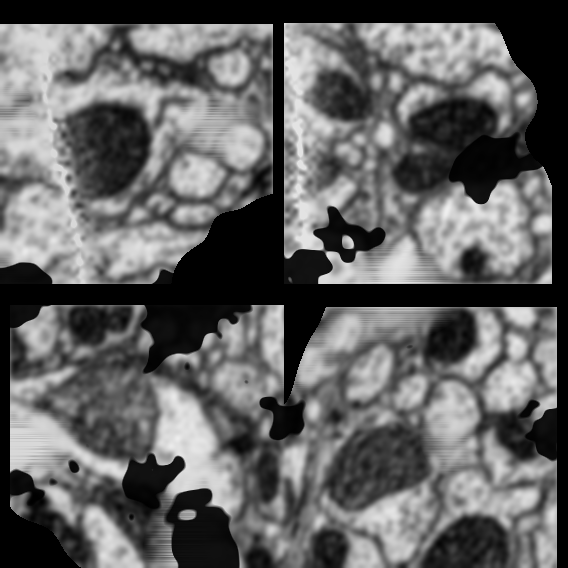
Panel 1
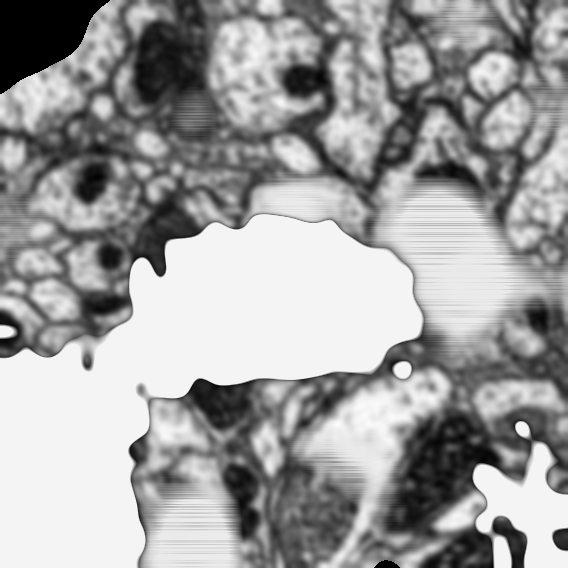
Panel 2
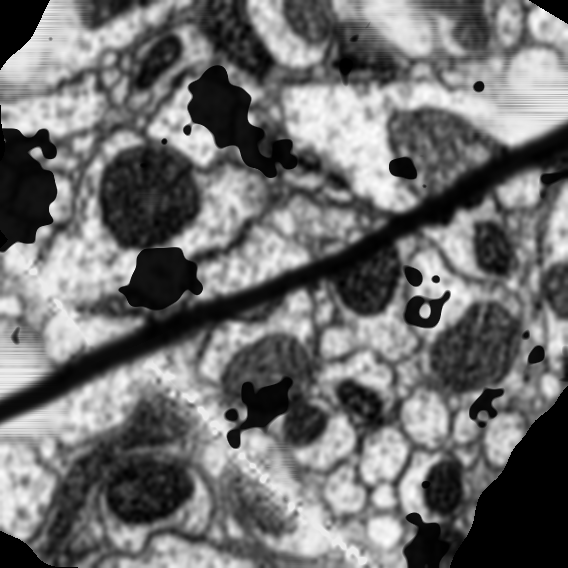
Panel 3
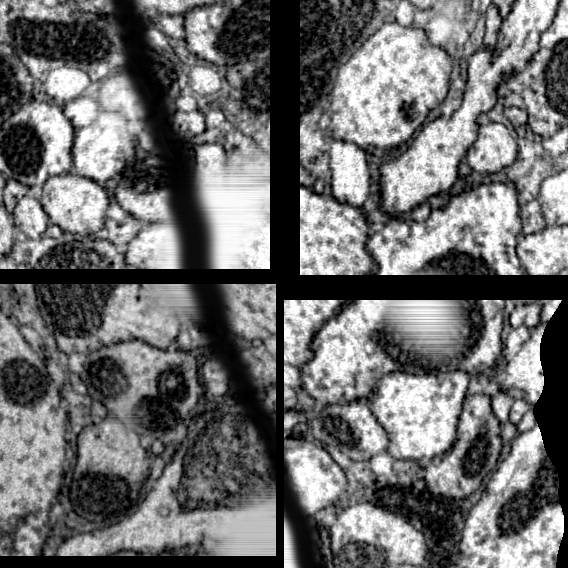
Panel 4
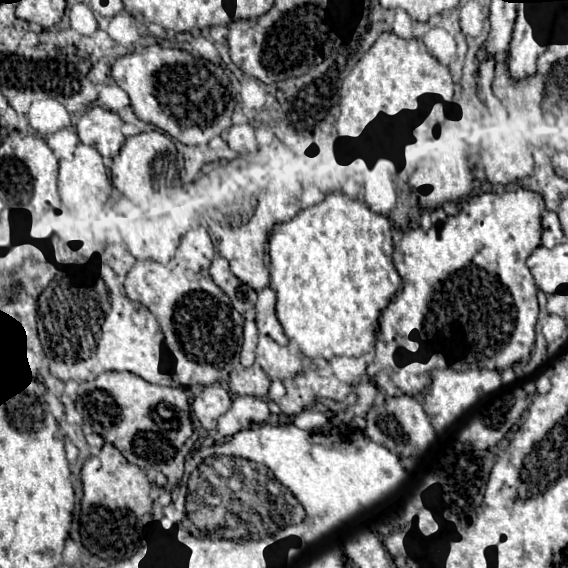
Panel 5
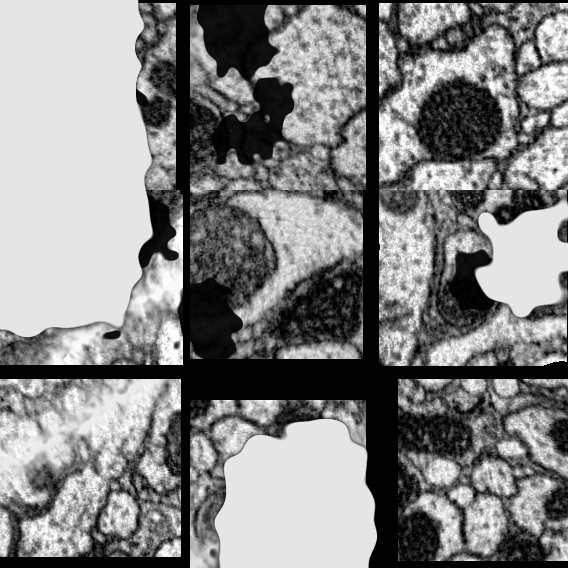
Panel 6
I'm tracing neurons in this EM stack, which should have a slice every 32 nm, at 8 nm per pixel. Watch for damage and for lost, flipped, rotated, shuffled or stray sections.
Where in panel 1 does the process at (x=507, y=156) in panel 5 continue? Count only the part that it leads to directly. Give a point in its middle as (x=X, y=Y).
(x=230, y=70)

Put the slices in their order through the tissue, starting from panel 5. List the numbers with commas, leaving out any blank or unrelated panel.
5, 3, 4, 1, 6, 2

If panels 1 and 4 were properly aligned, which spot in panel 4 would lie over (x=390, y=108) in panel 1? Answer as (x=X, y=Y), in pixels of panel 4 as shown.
(x=190, y=53)

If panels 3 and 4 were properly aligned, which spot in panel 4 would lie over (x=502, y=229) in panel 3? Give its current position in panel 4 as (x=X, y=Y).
(x=103, y=398)

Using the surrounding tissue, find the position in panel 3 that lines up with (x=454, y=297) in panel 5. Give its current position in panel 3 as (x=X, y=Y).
(x=153, y=221)

